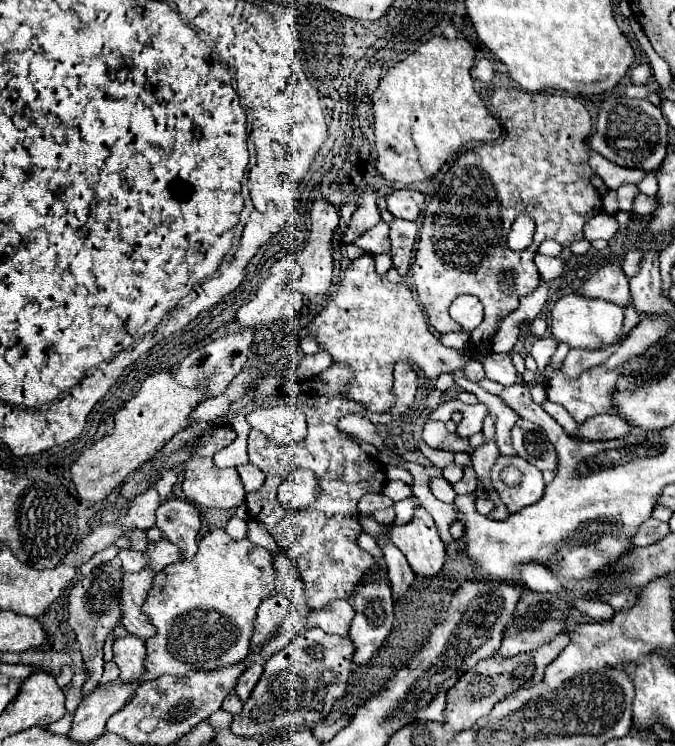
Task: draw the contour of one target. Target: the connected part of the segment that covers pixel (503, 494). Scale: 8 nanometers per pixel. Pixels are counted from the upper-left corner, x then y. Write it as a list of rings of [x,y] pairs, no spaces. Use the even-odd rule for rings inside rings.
[[[498,455],[496,463],[490,469],[490,483],[510,513],[518,513],[520,509],[538,503],[546,487],[540,469],[530,467],[530,463],[518,455]],[[504,465],[516,465],[524,473],[520,487],[506,487],[500,481],[500,471]]]

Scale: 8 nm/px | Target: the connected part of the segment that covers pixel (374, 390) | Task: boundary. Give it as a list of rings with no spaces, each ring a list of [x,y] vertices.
[[[362,255],[348,265],[336,299],[332,299],[324,311],[300,331],[300,337],[306,337],[308,333],[316,335],[318,343],[336,363],[350,365],[354,373],[354,379],[348,385],[350,397],[366,411],[376,413],[386,413],[396,403],[392,391],[392,369],[396,361],[408,359],[420,367],[428,379],[460,371],[470,361],[468,349],[448,349],[430,333],[426,315],[408,283],[390,283],[386,277],[378,277],[370,255]]]

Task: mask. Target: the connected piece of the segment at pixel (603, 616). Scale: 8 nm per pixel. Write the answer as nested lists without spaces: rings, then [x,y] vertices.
[[[576,601],[576,609],[590,615],[592,619],[597,621],[607,621],[612,618],[614,609],[608,605],[608,603],[602,603],[602,601]]]

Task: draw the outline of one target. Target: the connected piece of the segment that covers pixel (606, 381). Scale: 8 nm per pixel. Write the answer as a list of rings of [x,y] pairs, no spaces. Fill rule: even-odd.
[[[630,361],[622,363],[616,369],[606,369],[606,367],[592,367],[586,369],[578,379],[568,379],[562,371],[554,371],[548,379],[546,379],[546,395],[552,403],[564,405],[564,409],[572,415],[572,419],[576,423],[584,423],[590,415],[598,415],[598,413],[608,413],[612,409],[612,393],[616,391],[616,381],[622,377],[622,373],[626,373],[630,369]]]

